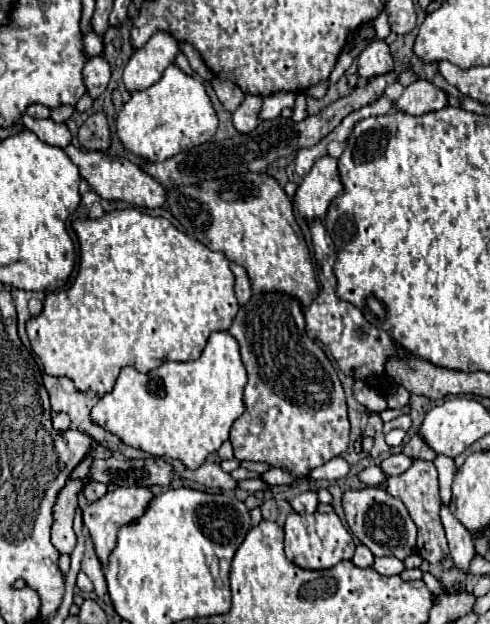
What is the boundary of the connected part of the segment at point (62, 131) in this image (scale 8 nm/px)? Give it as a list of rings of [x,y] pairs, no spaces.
[[[24,117],[24,125],[26,129],[30,129],[32,133],[38,135],[38,139],[42,139],[48,145],[56,145],[56,147],[66,147],[70,143],[70,131],[64,123],[54,123],[52,119],[32,119],[32,117]]]

